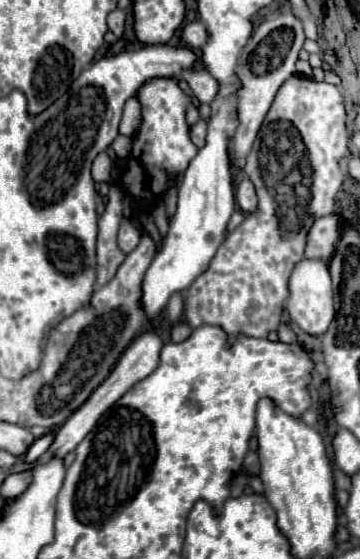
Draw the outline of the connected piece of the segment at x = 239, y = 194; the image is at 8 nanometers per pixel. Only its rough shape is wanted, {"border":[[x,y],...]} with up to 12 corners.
{"border":[[248,178],[236,188],[236,202],[244,214],[256,210],[254,186]]}

